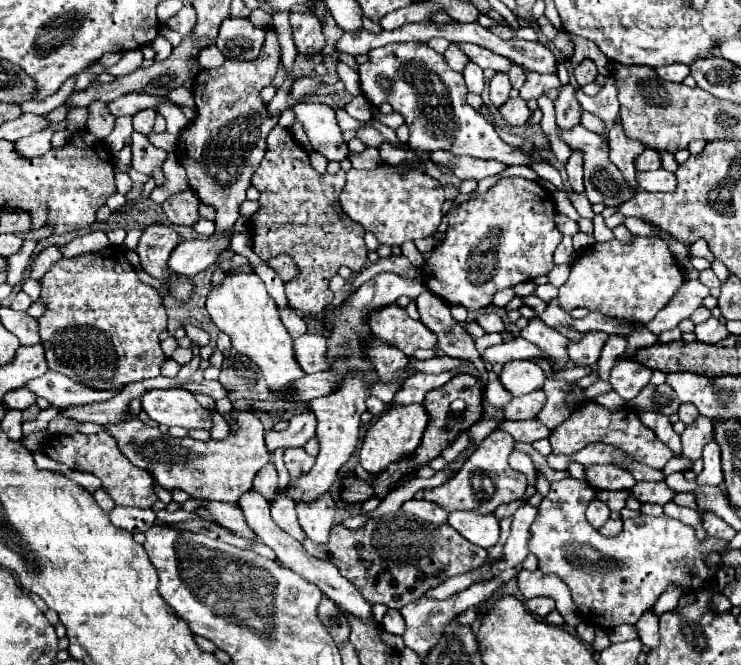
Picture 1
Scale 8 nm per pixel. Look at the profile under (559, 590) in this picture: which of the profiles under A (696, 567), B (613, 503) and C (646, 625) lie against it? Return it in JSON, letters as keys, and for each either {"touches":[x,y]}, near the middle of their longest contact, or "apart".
{"A":{"touches":[569,590]},"B":"apart","C":"apart"}

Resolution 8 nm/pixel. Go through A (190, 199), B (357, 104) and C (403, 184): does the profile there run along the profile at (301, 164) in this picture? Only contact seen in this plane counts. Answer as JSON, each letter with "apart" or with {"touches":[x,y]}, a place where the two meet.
{"A":"apart","B":"apart","C":{"touches":[356,222]}}

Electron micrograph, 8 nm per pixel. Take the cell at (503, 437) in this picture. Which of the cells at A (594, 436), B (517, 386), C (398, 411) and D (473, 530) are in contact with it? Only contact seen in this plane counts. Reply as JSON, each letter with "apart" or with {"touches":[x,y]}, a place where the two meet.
{"A":"apart","B":"apart","C":"apart","D":{"touches":[471,511]}}

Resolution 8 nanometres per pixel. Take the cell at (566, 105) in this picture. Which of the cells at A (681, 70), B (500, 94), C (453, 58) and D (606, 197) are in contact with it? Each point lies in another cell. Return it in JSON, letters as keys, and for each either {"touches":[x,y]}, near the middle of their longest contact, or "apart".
{"A":"apart","B":"apart","C":"apart","D":{"touches":[570,128]}}

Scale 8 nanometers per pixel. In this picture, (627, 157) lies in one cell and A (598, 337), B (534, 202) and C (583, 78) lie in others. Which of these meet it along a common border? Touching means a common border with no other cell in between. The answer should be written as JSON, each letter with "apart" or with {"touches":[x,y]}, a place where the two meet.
{"A":"apart","B":"apart","C":"apart"}

